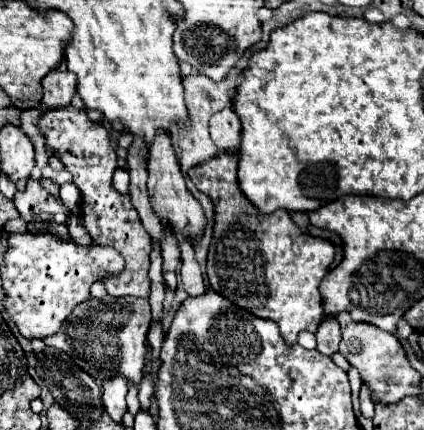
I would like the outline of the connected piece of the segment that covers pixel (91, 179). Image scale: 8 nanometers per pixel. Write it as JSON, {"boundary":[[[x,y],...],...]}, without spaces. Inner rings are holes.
{"boundary":[[[65,107],[43,111],[37,123],[39,131],[45,137],[45,145],[55,151],[65,169],[73,175],[73,183],[81,191],[81,211],[83,227],[97,245],[109,245],[121,253],[125,259],[125,269],[119,275],[109,275],[103,281],[111,297],[147,297],[149,295],[149,253],[151,237],[141,227],[139,215],[131,205],[127,195],[121,195],[113,189],[111,177],[117,167],[117,153],[109,139],[107,129],[101,123],[95,123],[87,117],[85,109]]]}

